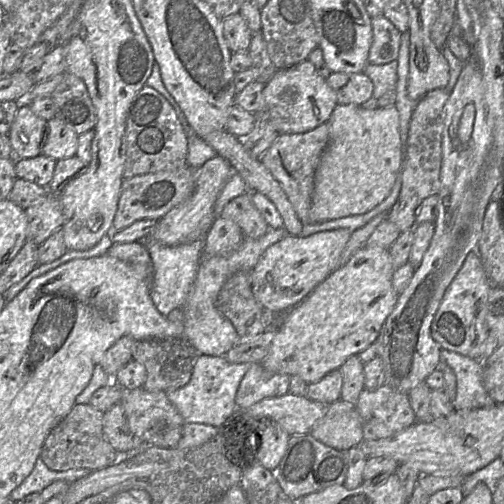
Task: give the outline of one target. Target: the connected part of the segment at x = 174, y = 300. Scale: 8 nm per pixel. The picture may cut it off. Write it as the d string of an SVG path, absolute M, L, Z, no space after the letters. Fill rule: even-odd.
M147 237L144 240L153 263L151 298L154 305L166 317L175 308L182 308L184 312L205 246L205 237L175 246L164 245L151 238L148 240Z

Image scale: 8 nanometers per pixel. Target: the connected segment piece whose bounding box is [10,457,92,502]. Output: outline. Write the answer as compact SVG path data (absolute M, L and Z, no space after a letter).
M39 457L35 463L32 472L26 479L16 487L10 494L10 499L14 502L23 500L27 495L40 493L47 486L55 481L63 480L72 483L86 475L92 470L89 469L70 469L67 471L54 471Z

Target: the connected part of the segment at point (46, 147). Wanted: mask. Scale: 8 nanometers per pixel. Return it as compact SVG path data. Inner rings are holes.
M58 118L47 121L41 153L55 160L76 156L78 134Z

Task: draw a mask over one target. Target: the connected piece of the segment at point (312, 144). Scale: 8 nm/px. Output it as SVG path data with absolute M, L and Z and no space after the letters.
M326 123L304 133L280 134L258 158L279 182L304 225L313 224L309 220L309 210L314 190L314 176L328 140L329 128Z

